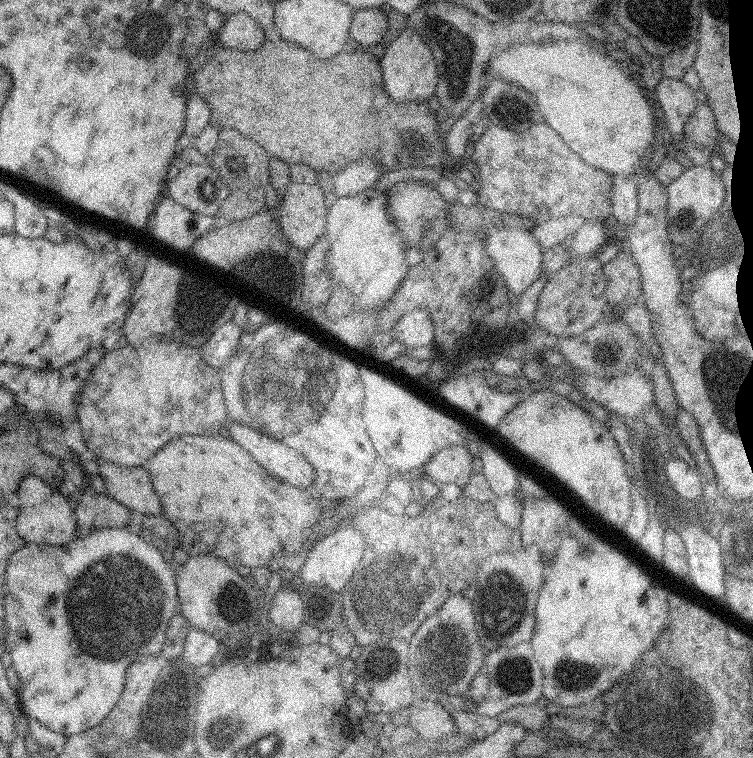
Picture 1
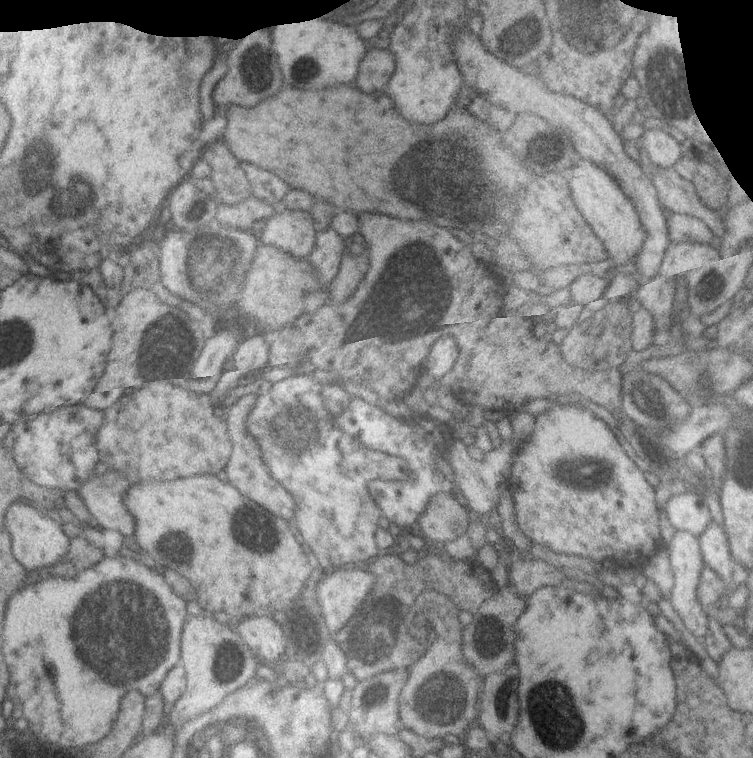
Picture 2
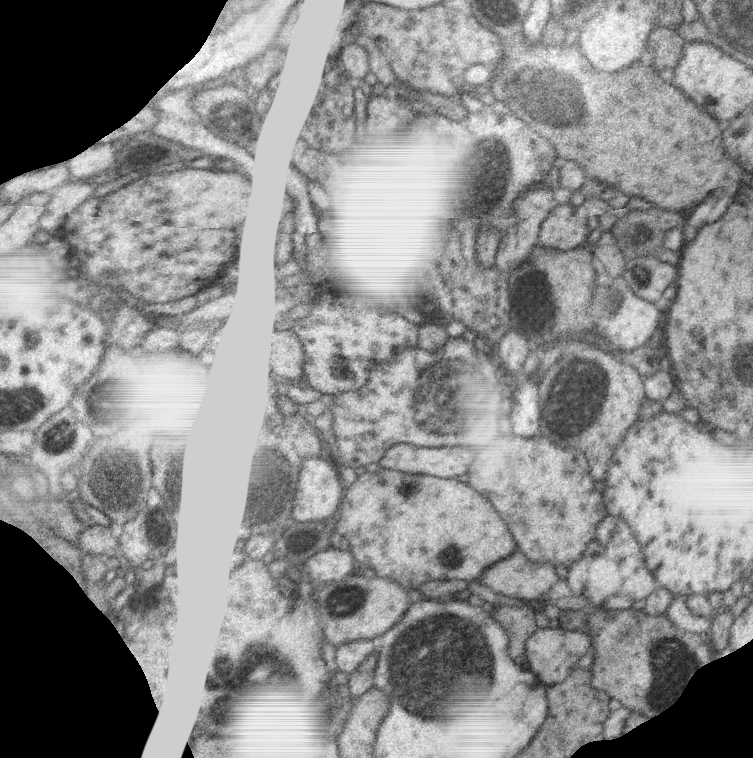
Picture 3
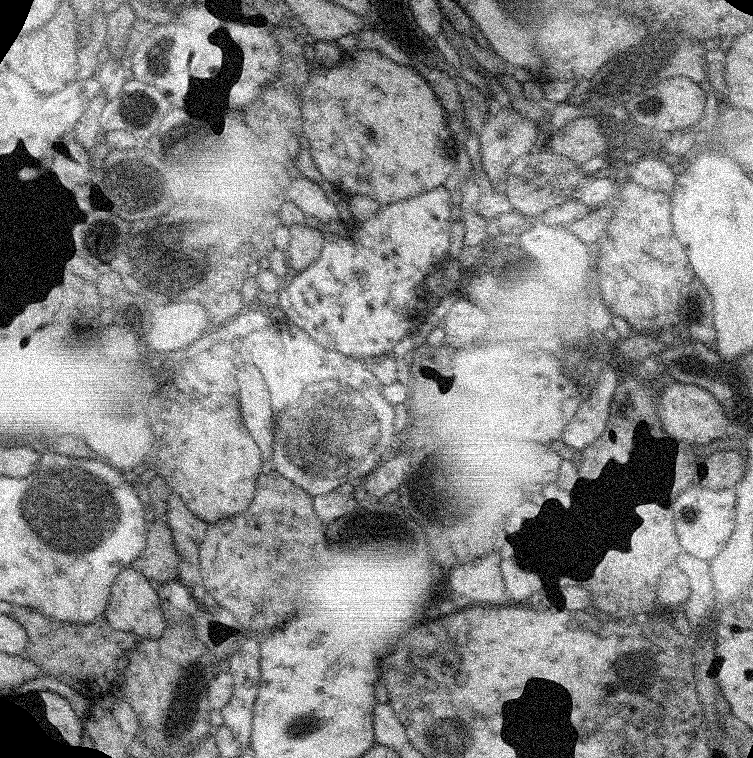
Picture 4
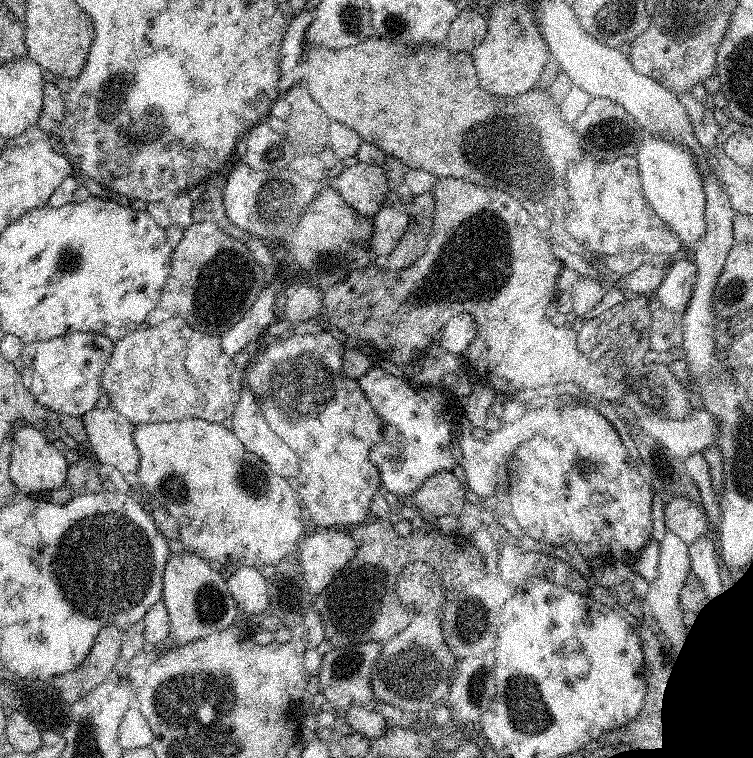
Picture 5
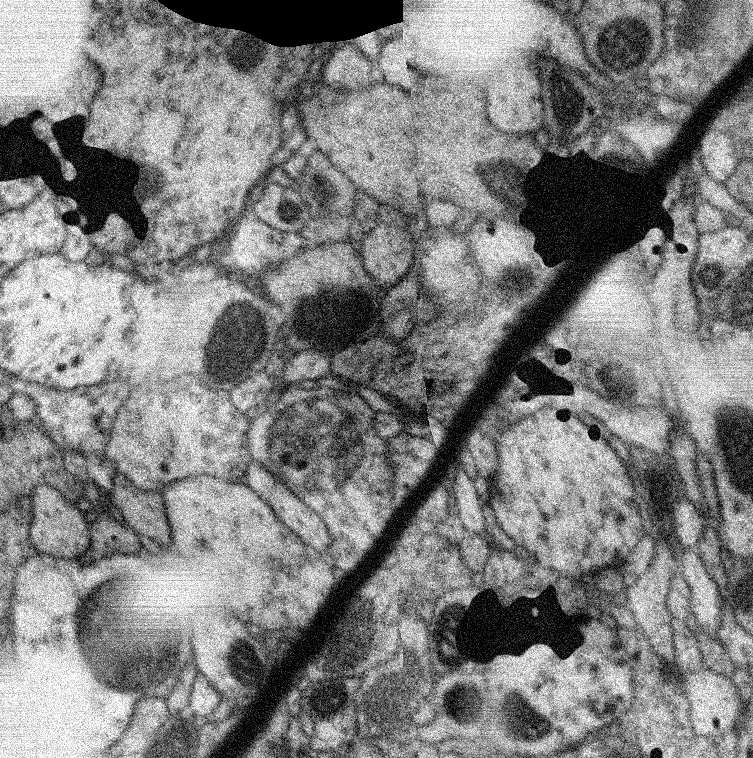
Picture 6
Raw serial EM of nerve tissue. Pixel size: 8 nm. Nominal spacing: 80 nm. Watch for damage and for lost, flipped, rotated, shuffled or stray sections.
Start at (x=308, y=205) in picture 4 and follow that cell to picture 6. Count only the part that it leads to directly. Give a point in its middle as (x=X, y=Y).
(x=472, y=517)

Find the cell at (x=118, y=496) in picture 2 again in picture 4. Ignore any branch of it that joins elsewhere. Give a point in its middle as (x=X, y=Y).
(x=187, y=530)

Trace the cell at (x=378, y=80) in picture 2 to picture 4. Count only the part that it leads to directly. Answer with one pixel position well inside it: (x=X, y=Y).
(x=724, y=469)

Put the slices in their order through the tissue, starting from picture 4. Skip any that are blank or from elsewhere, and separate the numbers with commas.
4, 1, 6, 3, 5, 2

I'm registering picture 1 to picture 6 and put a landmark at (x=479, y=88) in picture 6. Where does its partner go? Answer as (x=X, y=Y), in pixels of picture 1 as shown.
(x=379, y=57)

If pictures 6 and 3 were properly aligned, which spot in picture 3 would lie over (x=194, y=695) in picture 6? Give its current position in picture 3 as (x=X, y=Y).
(x=357, y=659)

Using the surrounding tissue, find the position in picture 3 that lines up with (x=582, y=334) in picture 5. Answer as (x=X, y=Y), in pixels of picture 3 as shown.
(x=345, y=140)

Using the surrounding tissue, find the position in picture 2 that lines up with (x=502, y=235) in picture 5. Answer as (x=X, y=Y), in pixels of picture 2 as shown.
(x=435, y=265)

